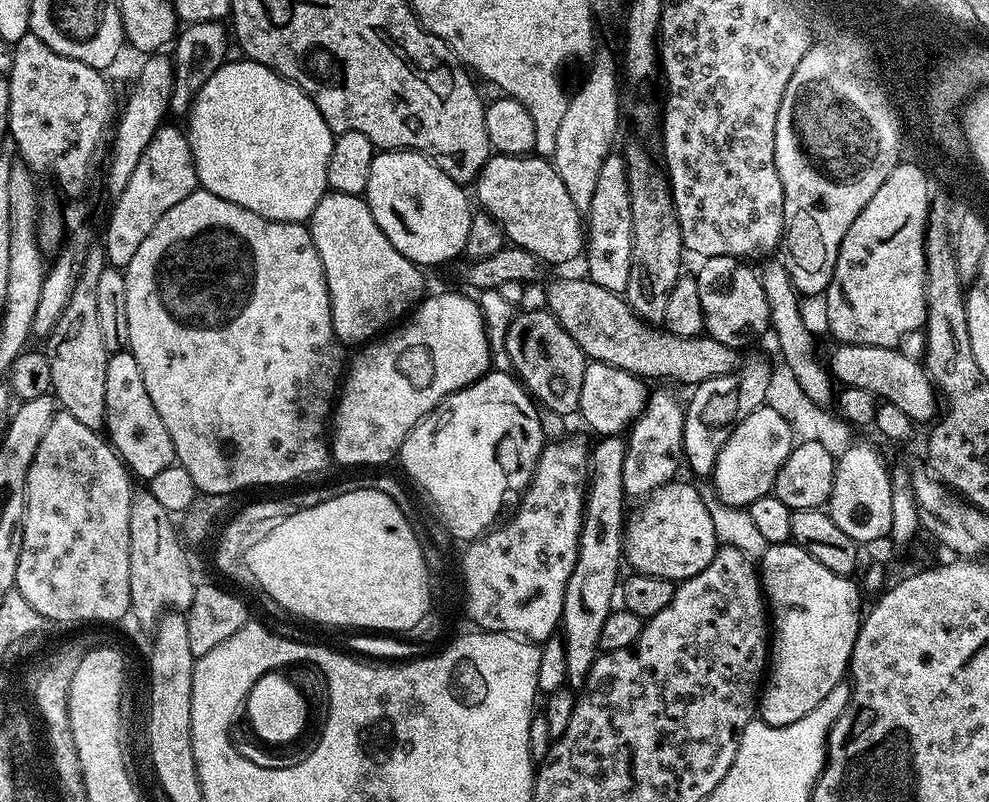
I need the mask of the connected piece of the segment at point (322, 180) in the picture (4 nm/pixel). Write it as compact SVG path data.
M247 58L239 59L229 59L216 72L210 74L209 80L198 90L197 96L193 98L192 107L186 115L186 121L188 121L188 124L186 123L186 135L190 142L190 150L194 154L194 166L196 167L199 187L210 194L218 194L218 198L226 198L226 202L234 202L267 220L281 220L291 224L307 221L314 214L314 206L318 206L318 202L323 198L324 193L329 191L326 166L330 162L330 150L332 149L334 134L330 130L330 126L326 126L318 106L314 106L312 99L297 84L291 84L272 68L262 66Z

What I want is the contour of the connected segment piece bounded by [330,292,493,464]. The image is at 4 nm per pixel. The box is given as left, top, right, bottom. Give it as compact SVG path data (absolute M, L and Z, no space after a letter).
M440 292L437 296L432 296L432 294L425 295L424 299L416 305L411 315L409 315L399 327L389 331L387 334L381 335L379 338L373 339L371 342L365 343L363 347L357 351L361 352L358 353L353 360L351 357L350 363L346 368L346 375L342 380L342 387L338 392L338 399L334 405L334 411L330 417L331 459L335 461L335 463L337 460L340 464L384 464L391 456L393 459L393 457L399 453L402 442L408 437L409 430L420 423L441 400L446 399L452 392L457 392L466 386L470 386L475 380L485 376L493 367L492 348L488 343L490 343L490 337L484 325L482 310L480 309L479 303L477 303L473 297L471 300L470 297L463 296L460 292Z

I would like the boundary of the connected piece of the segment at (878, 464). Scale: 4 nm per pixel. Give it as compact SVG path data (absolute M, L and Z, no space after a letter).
M852 442L841 457L836 458L834 486L826 505L834 523L857 545L865 546L871 540L880 540L891 530L891 478L890 468L884 465L880 452L872 444Z

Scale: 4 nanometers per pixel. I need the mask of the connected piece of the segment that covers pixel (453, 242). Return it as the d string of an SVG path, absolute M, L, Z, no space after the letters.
M380 150L373 155L370 162L370 182L366 182L364 196L374 214L374 222L390 238L390 246L398 250L410 262L427 266L427 264L444 264L456 255L461 255L466 246L466 234L470 234L470 222L474 208L468 205L465 189L450 178L438 165L420 152L407 150Z

